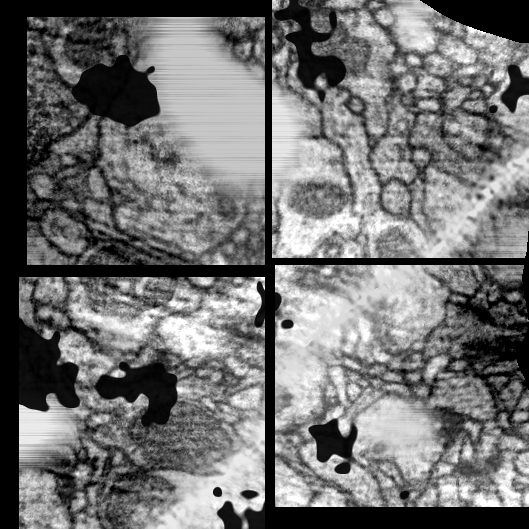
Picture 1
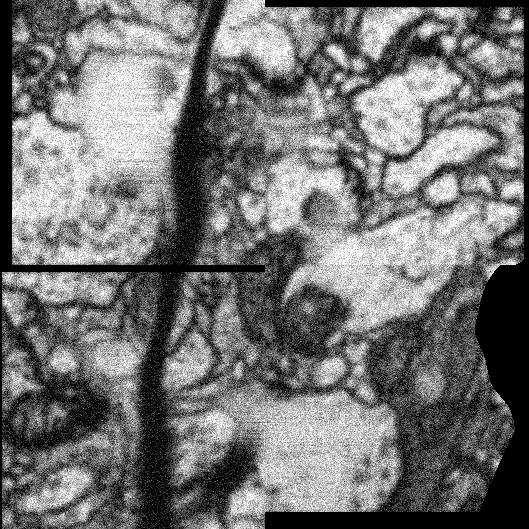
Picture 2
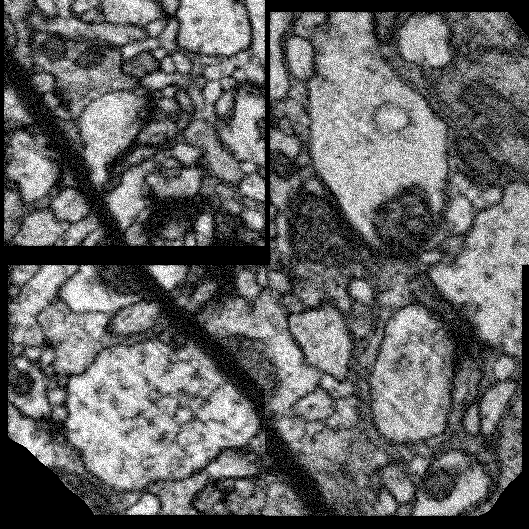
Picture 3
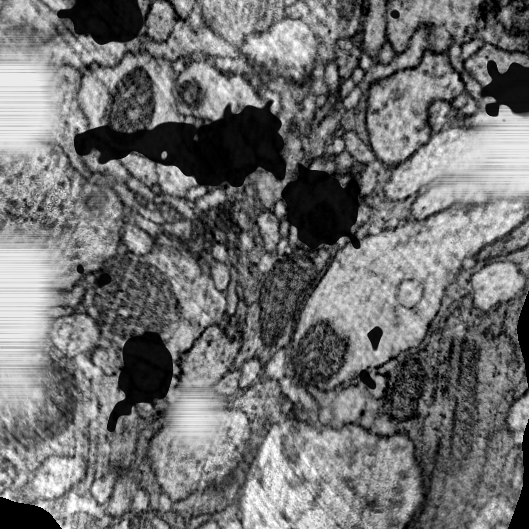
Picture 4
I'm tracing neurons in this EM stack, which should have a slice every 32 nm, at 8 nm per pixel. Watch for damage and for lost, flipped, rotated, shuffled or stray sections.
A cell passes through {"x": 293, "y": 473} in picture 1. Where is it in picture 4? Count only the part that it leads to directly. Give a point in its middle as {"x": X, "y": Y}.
{"x": 349, "y": 314}

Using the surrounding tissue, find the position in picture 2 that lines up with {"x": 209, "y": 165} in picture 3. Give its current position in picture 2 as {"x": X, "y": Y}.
{"x": 252, "y": 153}

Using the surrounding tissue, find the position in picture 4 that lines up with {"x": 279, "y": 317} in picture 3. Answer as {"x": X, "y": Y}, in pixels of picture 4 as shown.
{"x": 209, "y": 317}

